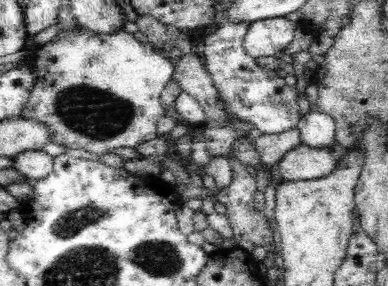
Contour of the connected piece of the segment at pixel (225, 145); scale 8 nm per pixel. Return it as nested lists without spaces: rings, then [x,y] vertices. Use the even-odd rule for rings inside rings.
[[[238,120],[224,127],[216,125],[214,128],[207,128],[199,134],[206,142],[210,158],[227,157],[232,150],[235,138],[238,135],[248,133],[254,128],[252,122]]]

